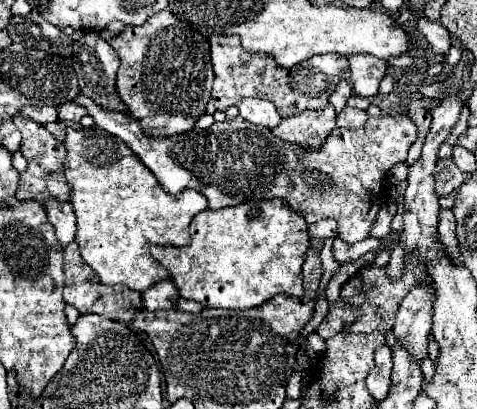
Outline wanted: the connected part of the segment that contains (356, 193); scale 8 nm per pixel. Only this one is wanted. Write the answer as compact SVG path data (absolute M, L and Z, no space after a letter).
M82 93L76 97L76 103L84 105L84 107L88 109L88 115L96 121L98 127L106 129L110 135L120 137L120 139L140 157L140 161L154 173L154 177L158 179L158 183L160 183L168 193L174 195L174 193L180 193L180 191L184 191L184 189L196 189L196 191L200 191L200 193L206 195L210 209L222 209L222 207L232 207L232 205L240 205L240 203L246 203L246 201L260 201L260 199L276 199L276 197L278 197L278 199L284 199L294 211L302 213L304 219L306 219L308 223L316 223L316 221L326 219L326 217L336 219L336 223L338 223L337 236L342 239L342 241L350 243L350 245L352 245L352 243L358 243L358 241L362 241L362 239L368 237L370 227L374 225L380 207L386 203L386 189L384 189L384 187L388 187L388 185L386 185L386 177L388 177L388 173L390 173L390 167L392 167L394 163L398 163L398 161L406 161L408 149L410 149L410 145L412 145L412 143L416 141L416 137L418 137L416 125L414 125L406 115L376 115L376 117L368 117L368 121L364 123L364 127L360 127L360 129L356 129L356 131L334 129L334 131L330 133L330 137L324 141L324 145L322 145L320 149L316 149L316 151L308 151L308 149L300 149L300 147L294 149L290 143L284 143L282 139L274 137L270 129L264 129L264 127L260 127L260 125L252 125L252 123L244 121L242 117L236 117L236 119L232 119L232 121L226 119L226 121L222 121L222 123L214 123L212 127L208 127L208 129L204 129L204 131L200 131L200 129L190 129L188 133L178 133L176 137L148 137L148 135L140 129L140 123L138 123L136 119L132 119L132 117L128 117L128 115L122 115L122 113L110 113L110 111L106 111L104 107L96 105L92 99L84 97Z

